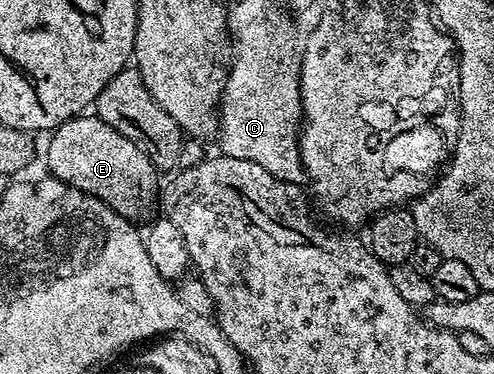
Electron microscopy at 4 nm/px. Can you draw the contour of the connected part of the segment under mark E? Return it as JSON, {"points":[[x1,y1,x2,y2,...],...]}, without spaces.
{"points":[[81,115,78,117,71,117,68,121,63,121,60,125,57,125,55,129,51,130,50,136,52,137,48,141,48,169,47,172,51,174,51,176,56,177,62,183,66,183,67,185,72,185,75,189,81,189,86,195,90,195,91,197,97,197,99,201,103,201,104,204,110,206,113,211,115,211,118,215,122,215,123,217,127,217,129,219,137,219,136,217,140,217,144,212,147,211,148,208,151,207,152,204,157,204,158,201,158,185,156,189,156,177,158,177,158,170,152,166,150,163,150,159,143,153,143,151,138,148,134,143,130,143,130,139,126,139,126,135,122,135,118,131,114,131,114,127,110,127,106,123,102,123,102,119,95,115]]}

